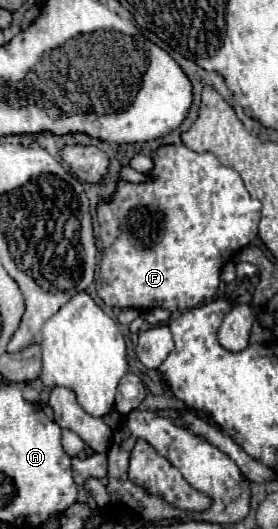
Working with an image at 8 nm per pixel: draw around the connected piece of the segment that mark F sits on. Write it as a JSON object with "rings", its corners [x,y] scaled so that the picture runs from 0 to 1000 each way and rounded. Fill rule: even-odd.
{"rings":[[[594,274],[572,278],[550,289],[558,301],[558,319],[543,323],[558,331],[550,342],[529,346],[457,346],[457,342],[428,342],[421,350],[421,365],[406,372],[399,384],[356,384],[349,391],[349,418],[356,418],[356,440],[363,440],[363,459],[371,459],[371,474],[363,474],[363,516],[349,527],[349,558],[371,565],[378,577],[392,580],[471,580],[471,584],[500,584],[500,588],[543,588],[558,580],[586,580],[615,592],[637,588],[665,588],[687,580],[709,580],[730,573],[752,573],[788,543],[788,520],[795,509],[809,501],[809,490],[824,490],[831,482],[845,482],[867,467],[888,467],[917,448],[924,448],[924,425],[939,414],[939,384],[932,376],[903,372],[860,335],[860,327],[831,316],[809,316],[788,308],[788,301],[759,289],[701,289],[687,282],[673,282],[665,274]]]}

